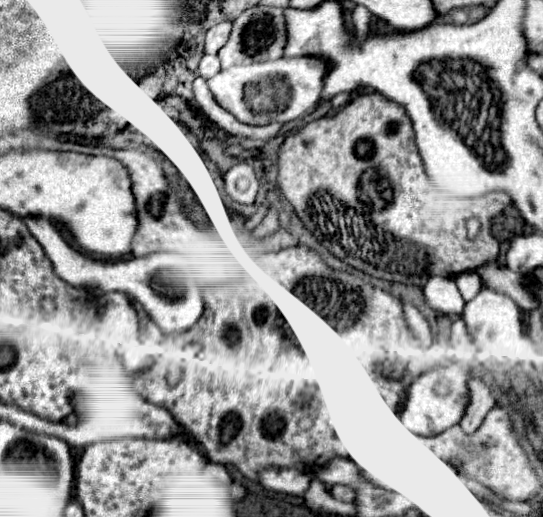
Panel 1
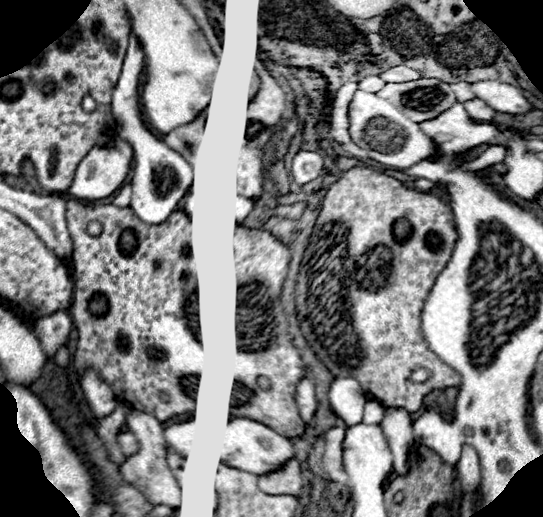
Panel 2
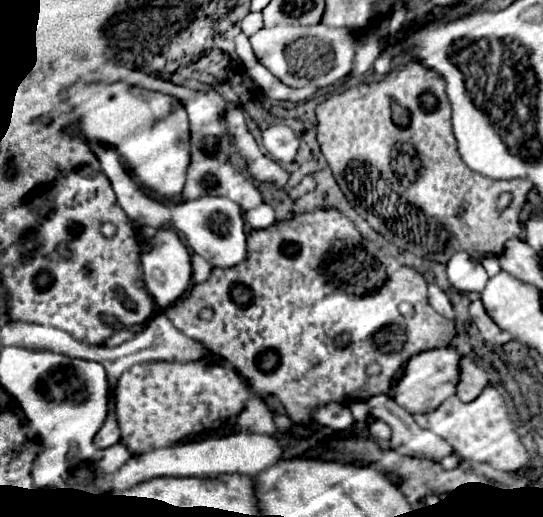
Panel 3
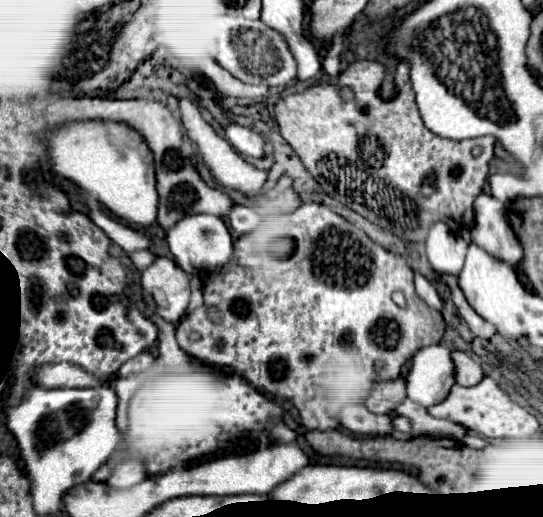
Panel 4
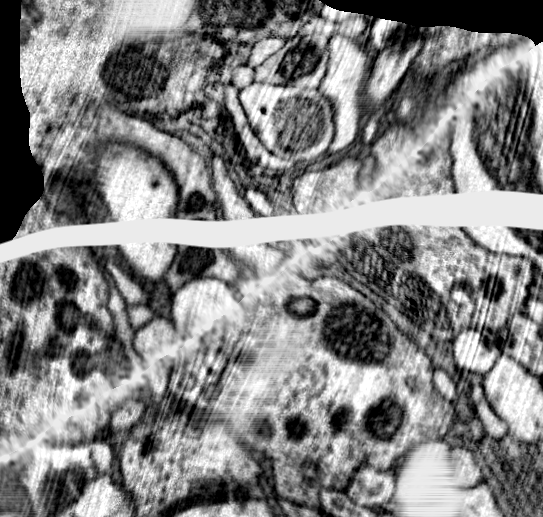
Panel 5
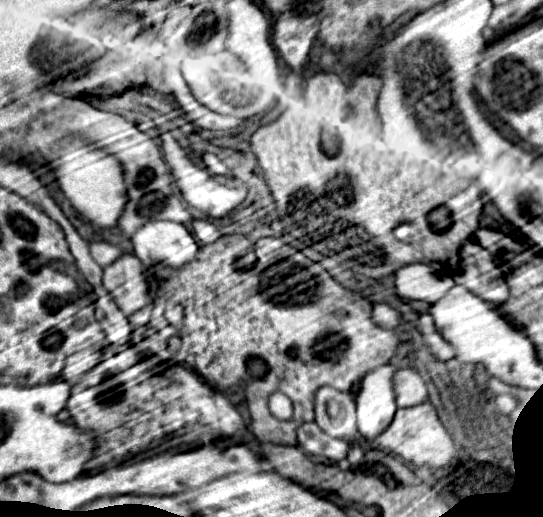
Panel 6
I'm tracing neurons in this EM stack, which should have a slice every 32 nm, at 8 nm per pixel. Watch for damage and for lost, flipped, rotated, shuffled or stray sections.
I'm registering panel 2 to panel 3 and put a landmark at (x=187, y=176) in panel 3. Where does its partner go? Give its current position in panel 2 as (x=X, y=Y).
(x=177, y=126)

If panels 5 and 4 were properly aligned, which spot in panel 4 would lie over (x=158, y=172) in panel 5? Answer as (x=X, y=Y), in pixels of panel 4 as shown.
(x=122, y=143)

